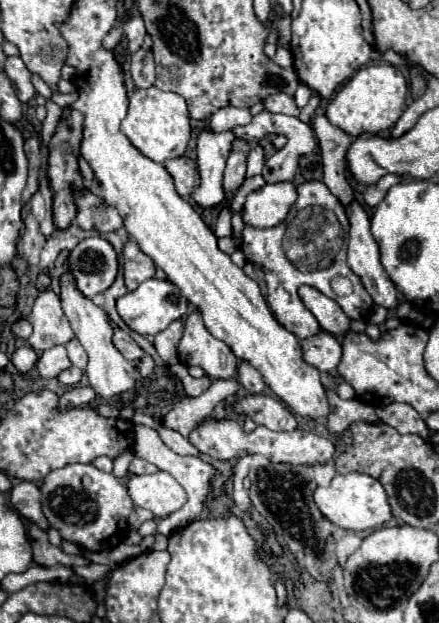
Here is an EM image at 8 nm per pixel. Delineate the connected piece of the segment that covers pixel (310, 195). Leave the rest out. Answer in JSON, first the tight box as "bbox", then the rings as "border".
{"bbox":[289,181,349,224],"border":[[[305,181],[297,187],[297,201],[293,205],[289,215],[296,215],[303,207],[309,205],[321,205],[325,209],[331,209],[341,224],[349,224],[348,216],[339,199],[335,199],[335,195],[331,195],[331,191],[327,189],[327,185],[323,181]]]}

